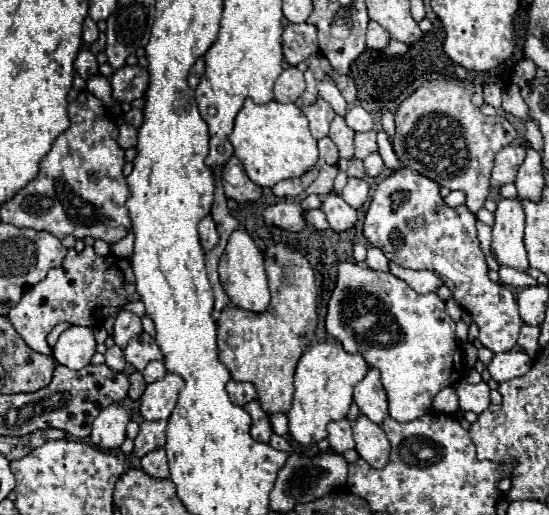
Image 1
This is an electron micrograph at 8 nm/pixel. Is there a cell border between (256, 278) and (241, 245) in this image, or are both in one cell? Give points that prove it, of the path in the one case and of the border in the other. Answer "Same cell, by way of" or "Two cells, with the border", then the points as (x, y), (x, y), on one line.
Same cell, by way of (247, 262)

